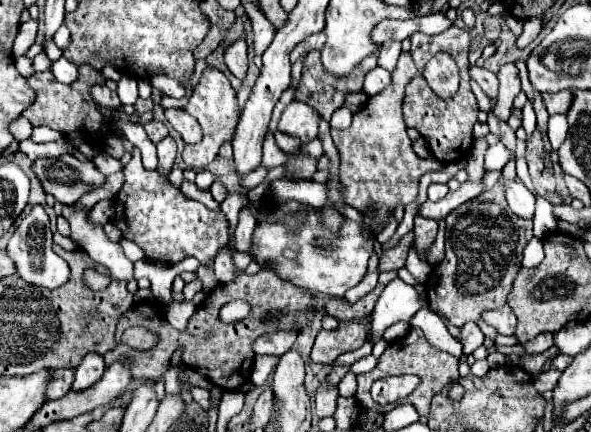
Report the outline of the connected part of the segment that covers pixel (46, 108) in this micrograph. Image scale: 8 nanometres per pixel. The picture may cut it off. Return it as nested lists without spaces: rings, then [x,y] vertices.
[[[82,65],[82,67],[78,69],[78,79],[76,79],[76,83],[72,83],[72,85],[58,83],[50,71],[36,73],[36,75],[28,77],[26,81],[28,81],[28,85],[34,89],[34,101],[26,107],[26,111],[22,111],[22,115],[32,123],[32,127],[46,125],[46,127],[50,127],[50,129],[54,129],[54,131],[60,131],[62,135],[68,135],[68,133],[72,133],[72,131],[80,131],[82,137],[84,137],[90,145],[94,145],[96,149],[102,149],[102,147],[104,147],[104,139],[114,133],[112,123],[102,117],[102,113],[96,109],[96,103],[94,103],[92,97],[90,97],[90,87],[92,87],[94,83],[104,83],[102,73],[94,71],[92,67]]]

